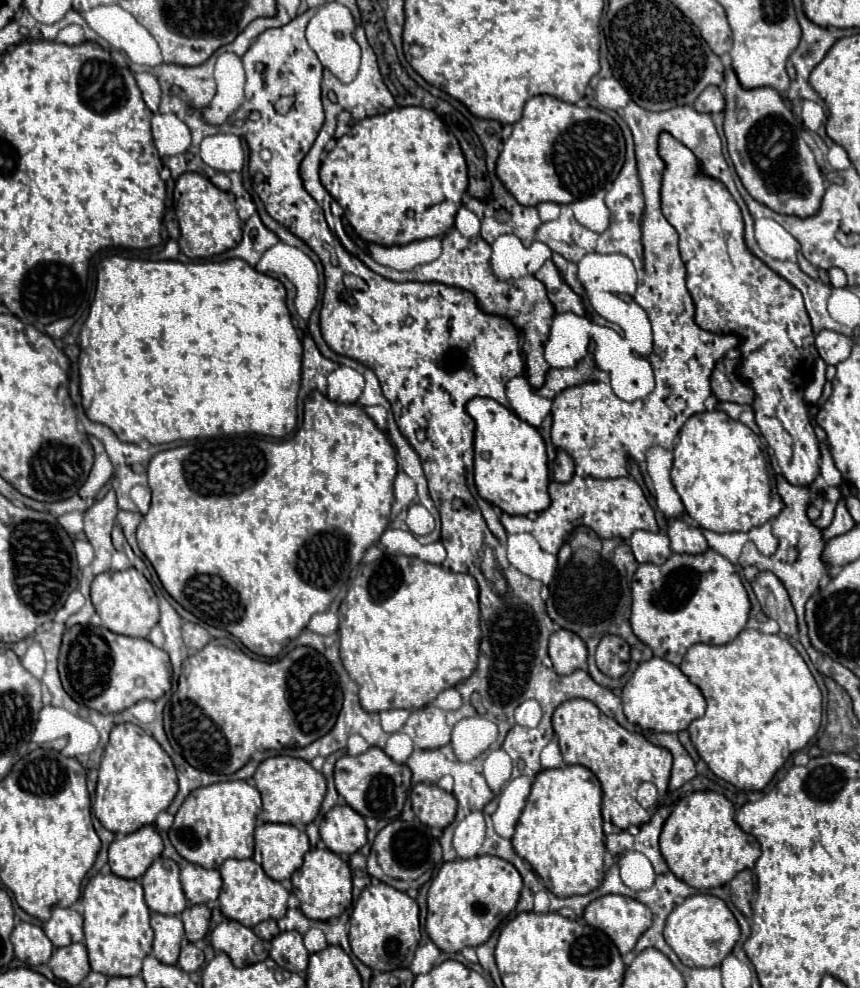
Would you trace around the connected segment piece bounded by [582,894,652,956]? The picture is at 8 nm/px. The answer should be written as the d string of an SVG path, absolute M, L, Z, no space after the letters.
M606 894L592 900L582 916L590 926L604 930L624 956L634 948L644 930L652 924L652 912L630 896Z

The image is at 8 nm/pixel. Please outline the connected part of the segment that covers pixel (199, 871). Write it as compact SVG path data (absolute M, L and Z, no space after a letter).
M188 864L180 872L180 882L182 882L186 898L192 904L212 904L212 902L216 902L220 888L222 888L220 872L202 868L198 864Z

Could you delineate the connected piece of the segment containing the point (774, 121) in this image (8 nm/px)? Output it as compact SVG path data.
M734 68L724 70L722 90L726 94L724 134L728 154L744 188L754 196L754 200L774 208L776 212L812 216L826 192L824 176L812 150L802 138L800 122L784 106L778 90L768 86L748 90L738 82Z

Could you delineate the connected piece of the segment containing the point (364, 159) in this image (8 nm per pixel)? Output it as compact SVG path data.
M396 106L384 114L376 114L376 116L370 116L370 118L356 122L348 134L338 138L336 146L328 152L328 156L324 158L324 162L320 166L320 182L328 190L328 194L342 206L344 216L348 218L350 226L354 228L354 232L362 240L372 242L372 244L380 244L380 246L400 246L400 244L408 244L408 242L430 238L430 236L444 236L454 226L454 216L456 216L458 208L462 206L462 194L468 188L468 170L466 170L466 160L464 160L464 154L460 150L458 140L454 138L452 132L448 132L448 128L444 126L444 122L438 118L436 112L426 110L422 106L402 106L402 108Z

